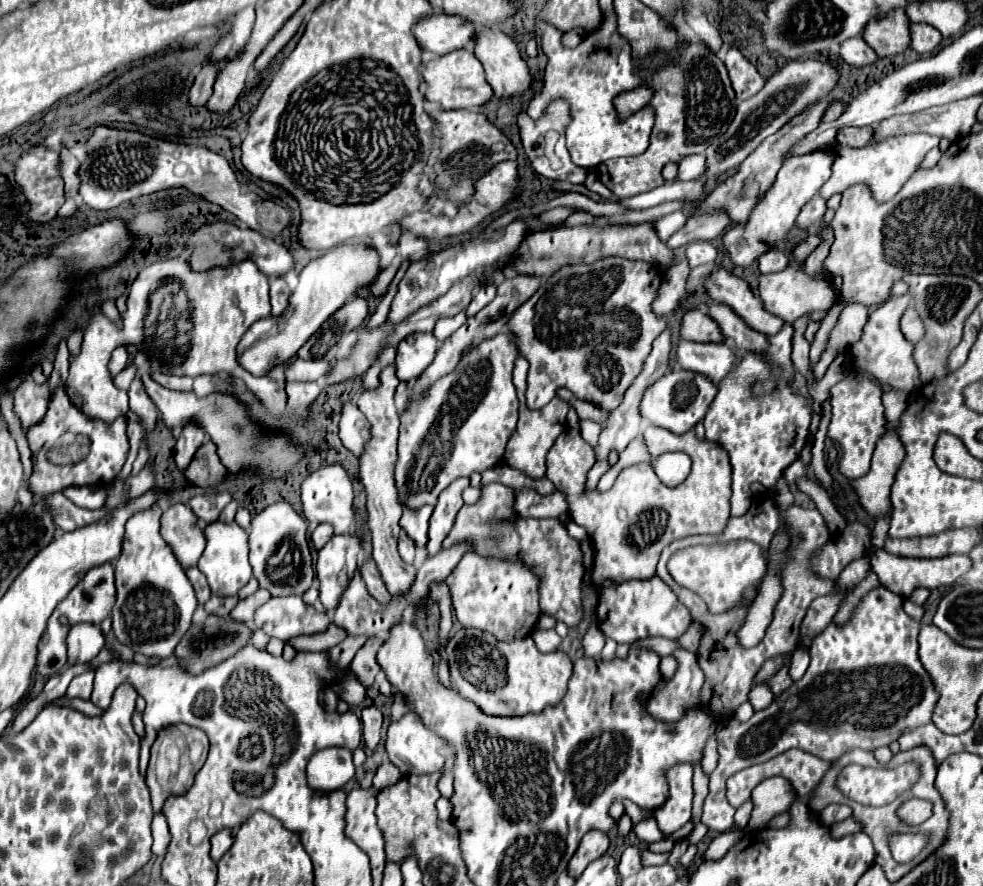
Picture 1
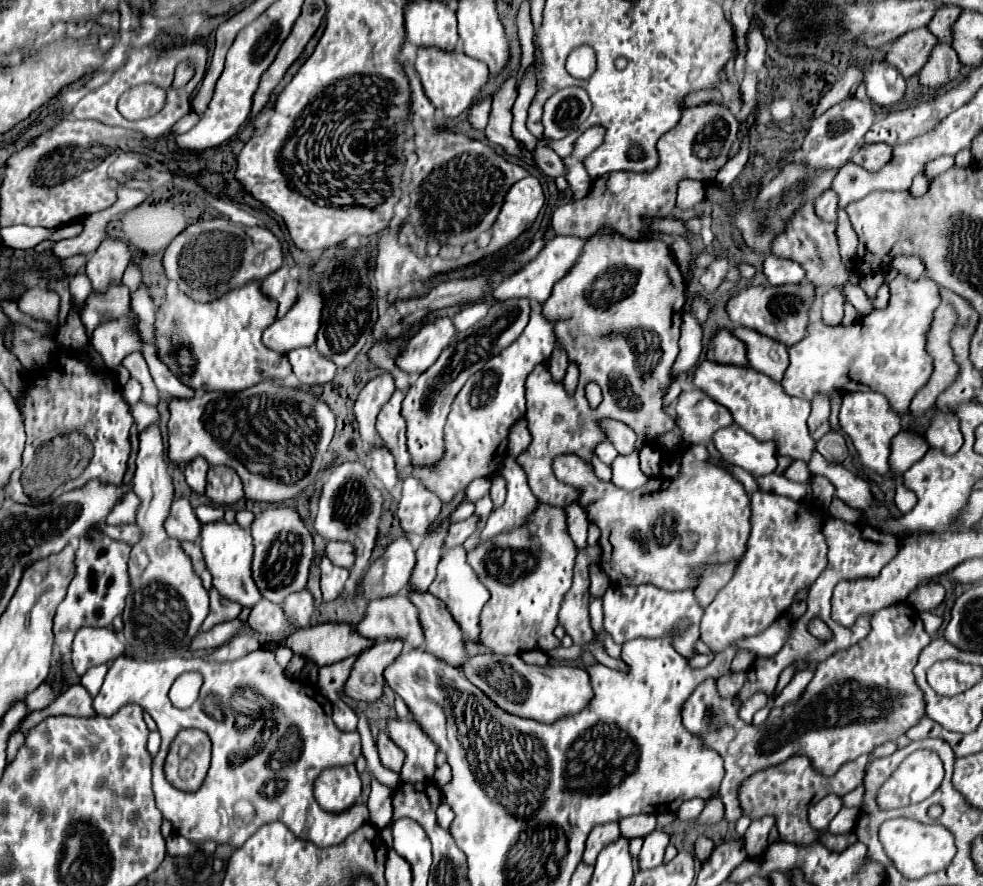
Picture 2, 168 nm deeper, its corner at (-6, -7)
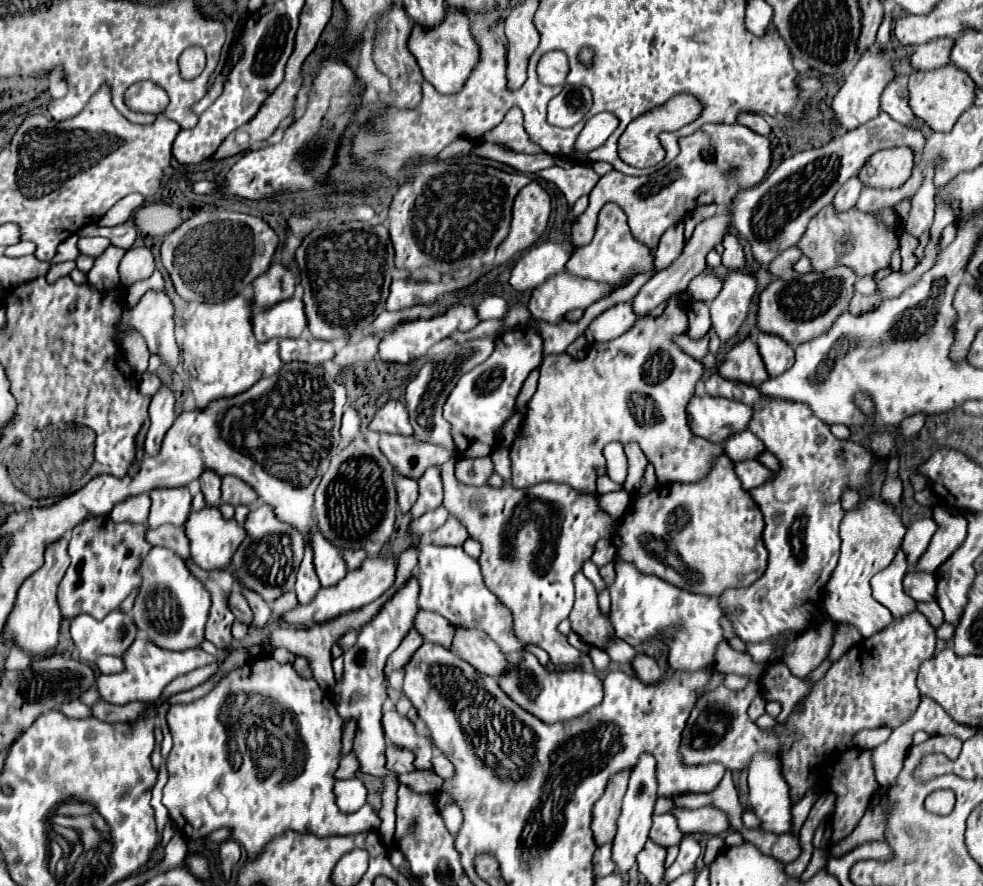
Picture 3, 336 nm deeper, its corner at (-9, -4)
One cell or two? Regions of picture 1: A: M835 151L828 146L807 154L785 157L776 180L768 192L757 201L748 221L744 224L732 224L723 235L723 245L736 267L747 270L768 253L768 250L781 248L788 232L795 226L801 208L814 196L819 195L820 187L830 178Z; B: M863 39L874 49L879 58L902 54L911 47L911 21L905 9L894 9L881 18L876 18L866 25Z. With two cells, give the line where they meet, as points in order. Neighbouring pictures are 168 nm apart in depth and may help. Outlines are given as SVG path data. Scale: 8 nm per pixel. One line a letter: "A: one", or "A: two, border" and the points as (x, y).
A: one
B: one

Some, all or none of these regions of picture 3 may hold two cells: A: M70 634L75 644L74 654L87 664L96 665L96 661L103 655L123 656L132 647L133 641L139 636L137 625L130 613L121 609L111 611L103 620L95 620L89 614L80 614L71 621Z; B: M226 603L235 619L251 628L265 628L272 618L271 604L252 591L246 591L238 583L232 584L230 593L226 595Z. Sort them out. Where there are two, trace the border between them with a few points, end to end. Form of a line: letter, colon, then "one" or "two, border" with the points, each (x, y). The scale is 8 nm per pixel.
A: one
B: two, border (240, 587), (240, 593), (252, 611), (250, 625)

